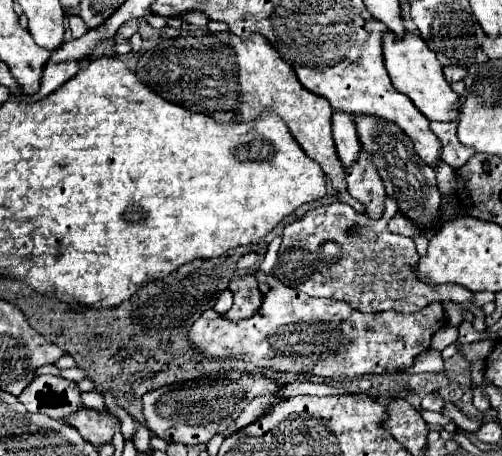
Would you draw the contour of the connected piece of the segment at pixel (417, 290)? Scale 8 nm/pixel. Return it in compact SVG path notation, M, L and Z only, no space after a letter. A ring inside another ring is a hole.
M388 198L386 212L380 220L357 213L342 202L310 210L306 216L284 228L274 276L284 286L296 288L308 296L344 300L360 312L418 312L432 302L458 302L474 314L474 328L486 330L486 314L474 304L472 292L456 284L448 284L448 290L428 288L418 280L414 270L420 260L416 244L412 238L388 232L386 222L392 214L396 214L396 204Z

